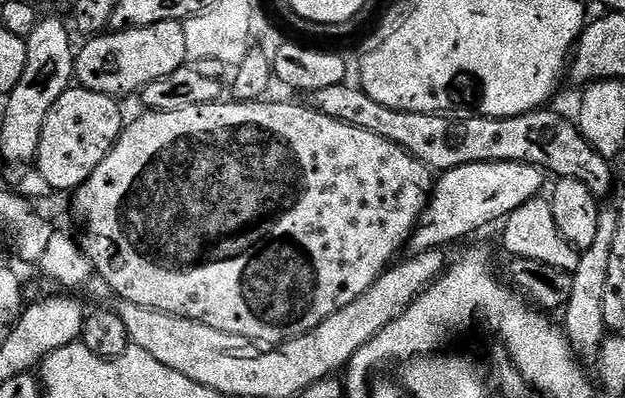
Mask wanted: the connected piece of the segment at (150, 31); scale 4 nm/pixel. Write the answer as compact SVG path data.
M179 19L159 21L139 29L126 31L108 30L92 36L80 44L75 55L75 79L78 84L95 93L122 97L136 96L151 81L175 73L175 69L186 66L187 36L183 33L184 22Z

